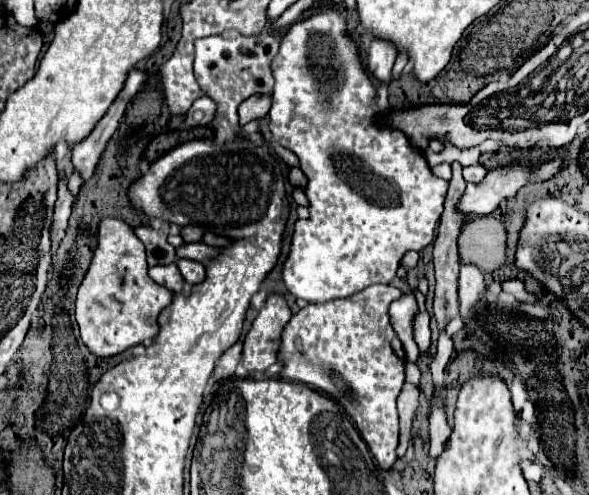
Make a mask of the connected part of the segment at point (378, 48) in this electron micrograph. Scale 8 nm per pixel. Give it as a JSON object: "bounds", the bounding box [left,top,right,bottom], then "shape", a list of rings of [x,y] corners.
{"bounds":[367,38,397,84],"shape":[[[373,38],[369,48],[369,58],[367,58],[369,72],[375,78],[379,78],[383,84],[389,84],[395,56],[397,56],[397,50],[395,46],[391,46],[391,42],[379,42],[379,38]]]}

